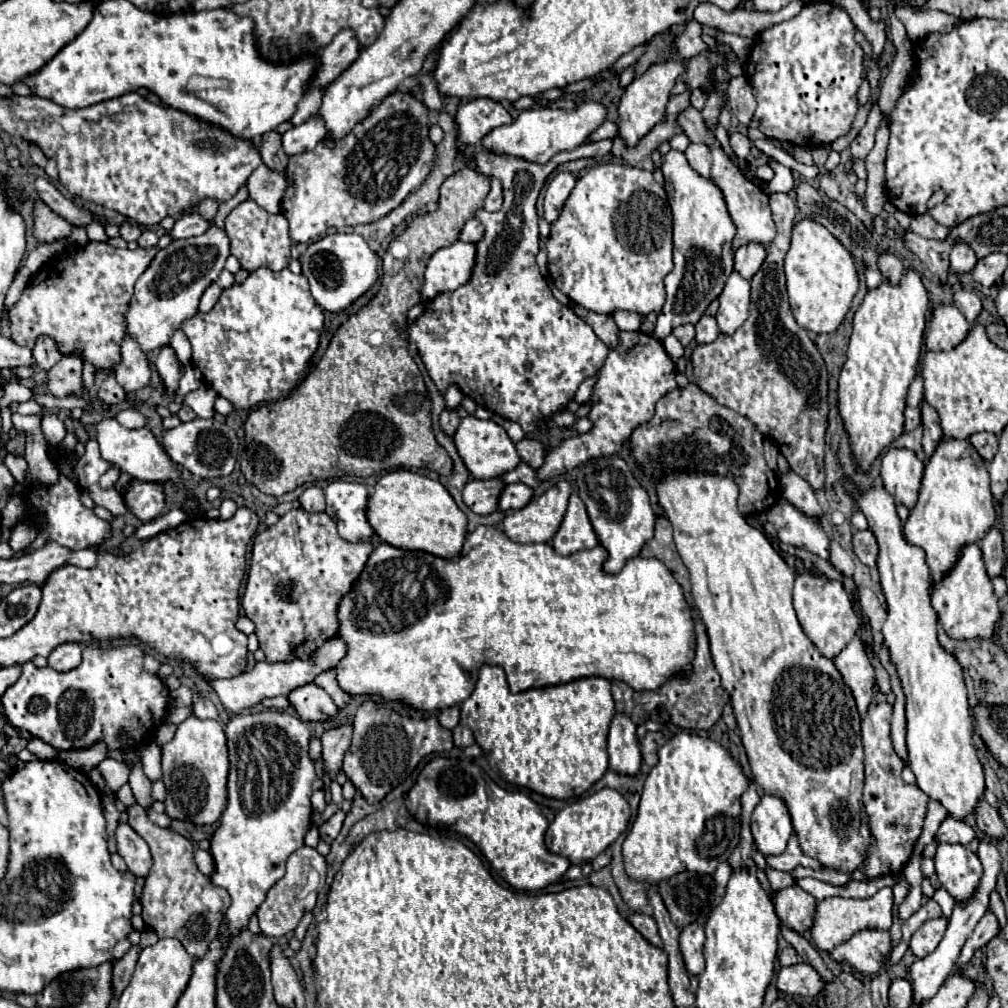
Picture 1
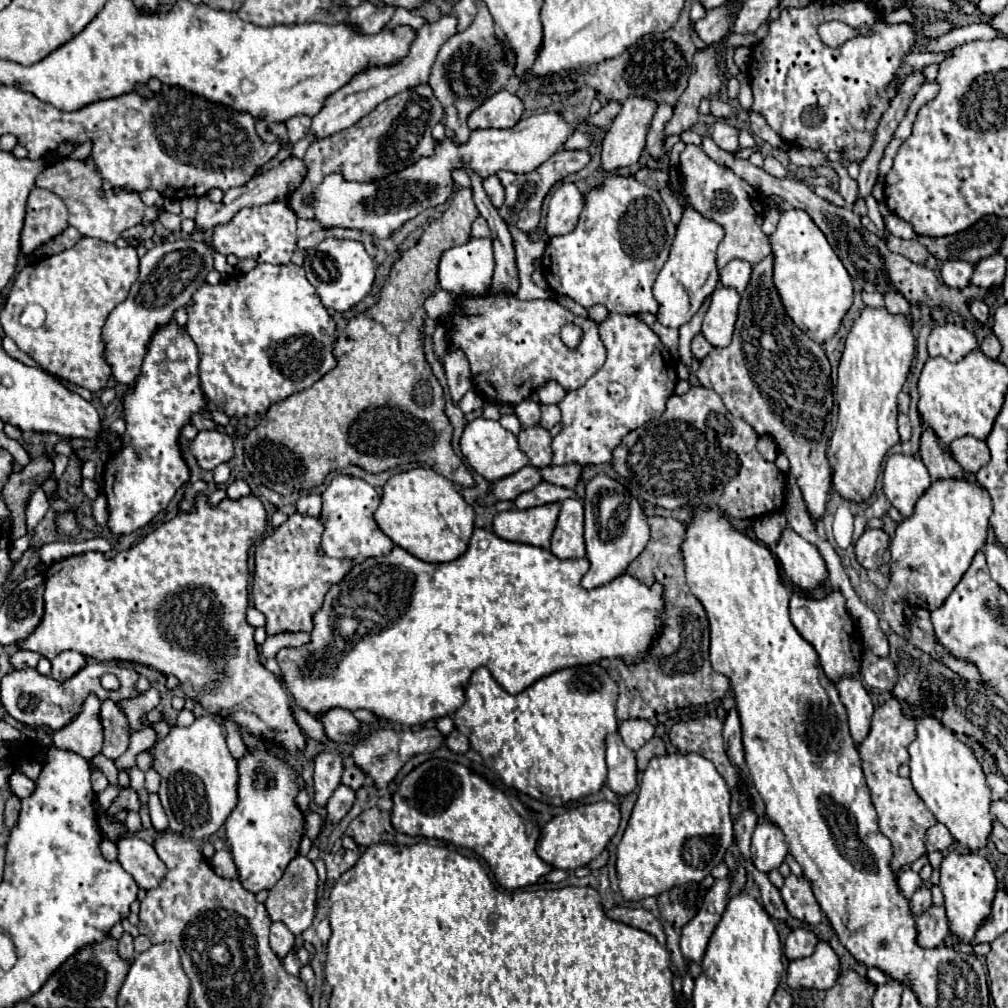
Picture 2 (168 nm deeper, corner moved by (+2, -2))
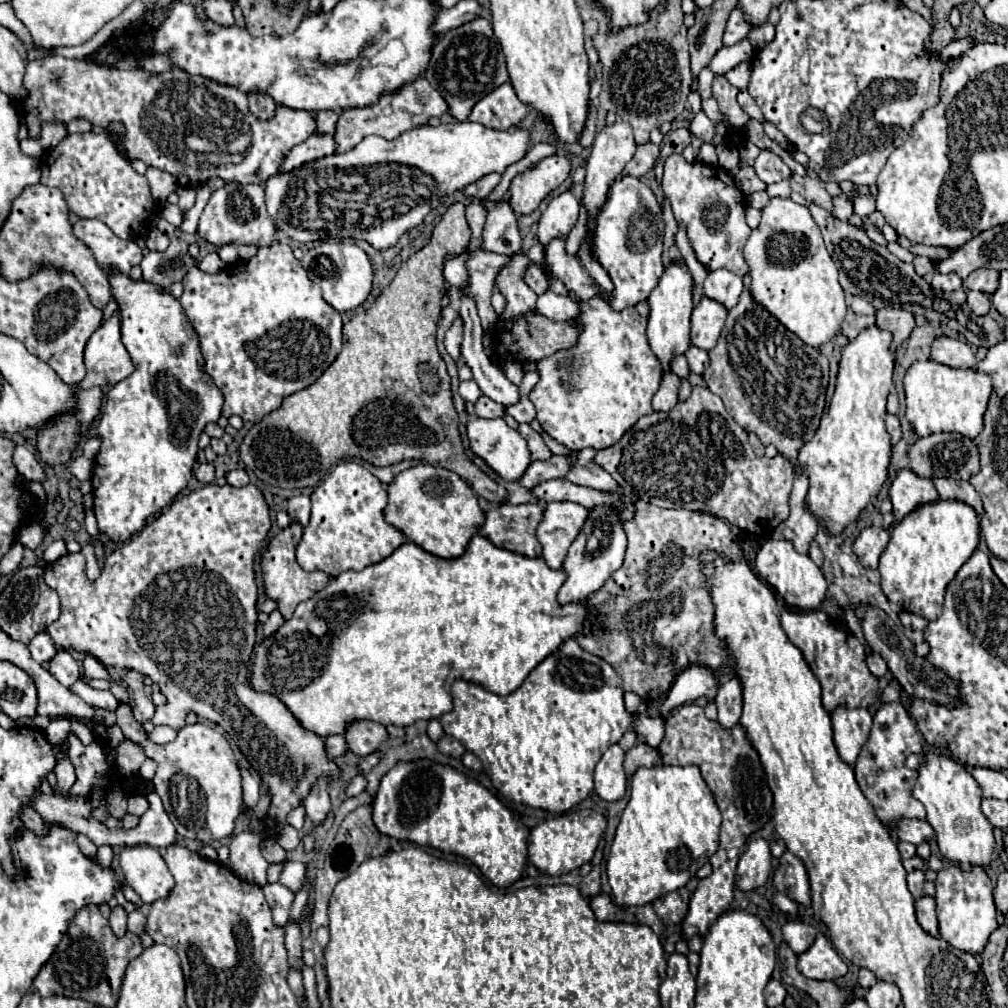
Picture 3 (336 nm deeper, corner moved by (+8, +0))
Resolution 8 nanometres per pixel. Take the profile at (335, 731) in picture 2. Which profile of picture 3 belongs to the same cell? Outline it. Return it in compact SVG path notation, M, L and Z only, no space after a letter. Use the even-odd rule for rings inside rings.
M354 720L346 726L344 740L348 750L358 756L368 756L376 752L376 748L388 738L388 732L382 724L372 720Z

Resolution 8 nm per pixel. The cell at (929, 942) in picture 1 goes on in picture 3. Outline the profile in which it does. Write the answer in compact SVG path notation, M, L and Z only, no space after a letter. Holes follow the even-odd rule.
M922 896L916 902L916 918L926 934L938 936L938 916L936 916L936 900L930 896Z

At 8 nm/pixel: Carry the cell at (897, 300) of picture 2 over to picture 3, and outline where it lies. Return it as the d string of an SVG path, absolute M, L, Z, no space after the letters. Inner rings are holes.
M880 308L876 312L876 324L894 334L892 348L898 348L914 330L914 316L902 308Z

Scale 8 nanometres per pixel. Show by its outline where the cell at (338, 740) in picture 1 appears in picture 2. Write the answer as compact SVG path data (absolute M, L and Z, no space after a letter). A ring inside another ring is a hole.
M322 752L314 764L314 802L318 808L324 808L332 792L340 786L344 764L336 752Z

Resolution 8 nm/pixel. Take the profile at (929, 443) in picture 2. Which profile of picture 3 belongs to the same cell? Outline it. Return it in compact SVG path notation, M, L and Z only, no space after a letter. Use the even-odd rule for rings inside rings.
M932 478L934 488L940 498L956 498L966 504L970 504L978 514L982 514L982 502L978 498L978 492L970 482L964 480L954 480L954 478Z

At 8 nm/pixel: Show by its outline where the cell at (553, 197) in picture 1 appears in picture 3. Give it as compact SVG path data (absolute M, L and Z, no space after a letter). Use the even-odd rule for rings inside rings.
M566 190L554 196L548 202L548 208L542 212L542 218L538 222L540 242L546 246L550 238L566 236L578 220L578 208L580 208L580 202L574 198L572 190Z

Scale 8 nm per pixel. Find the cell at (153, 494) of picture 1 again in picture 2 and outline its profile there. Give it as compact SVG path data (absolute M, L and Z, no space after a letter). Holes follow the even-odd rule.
M174 320L152 334L134 390L122 400L126 420L126 432L122 434L124 448L114 452L106 462L106 480L112 488L102 484L102 492L108 500L106 526L114 534L130 534L146 526L168 506L178 488L190 480L190 468L182 458L178 436L194 414L208 410L208 400L198 380L198 364L200 356L194 340Z

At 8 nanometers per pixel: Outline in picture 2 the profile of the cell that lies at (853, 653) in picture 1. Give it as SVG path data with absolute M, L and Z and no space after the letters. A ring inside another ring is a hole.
M844 676L836 684L836 688L838 688L840 700L846 708L846 714L848 714L850 736L852 736L854 744L860 746L860 742L864 742L864 736L868 736L868 732L870 732L870 720L874 714L872 700L870 700L868 692L864 690L862 680L858 680L856 676Z

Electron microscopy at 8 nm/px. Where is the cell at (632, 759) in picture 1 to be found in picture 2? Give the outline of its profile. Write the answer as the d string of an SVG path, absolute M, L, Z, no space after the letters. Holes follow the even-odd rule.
M618 732L608 736L606 740L606 764L608 764L606 786L618 796L632 794L632 790L638 784L636 758L634 752L626 748Z

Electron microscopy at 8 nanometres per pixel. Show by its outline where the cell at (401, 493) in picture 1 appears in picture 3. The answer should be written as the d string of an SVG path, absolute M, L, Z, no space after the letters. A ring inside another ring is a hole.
M418 464L400 472L388 484L388 506L384 520L398 528L410 542L438 558L458 558L464 554L470 538L484 524L478 498L462 478L446 468Z

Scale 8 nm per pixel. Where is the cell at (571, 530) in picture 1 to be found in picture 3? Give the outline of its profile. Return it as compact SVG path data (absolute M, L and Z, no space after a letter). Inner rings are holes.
M550 502L536 536L544 548L542 558L550 568L562 568L570 544L578 536L588 510L574 502Z

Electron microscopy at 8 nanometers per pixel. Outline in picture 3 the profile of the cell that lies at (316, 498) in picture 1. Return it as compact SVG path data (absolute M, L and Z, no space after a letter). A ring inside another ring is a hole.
M300 494L300 496L292 496L290 500L288 500L288 514L290 514L290 518L294 518L294 520L298 520L300 524L308 524L308 520L310 520L310 510L312 510L312 502L310 502L310 496L304 496L304 494Z

